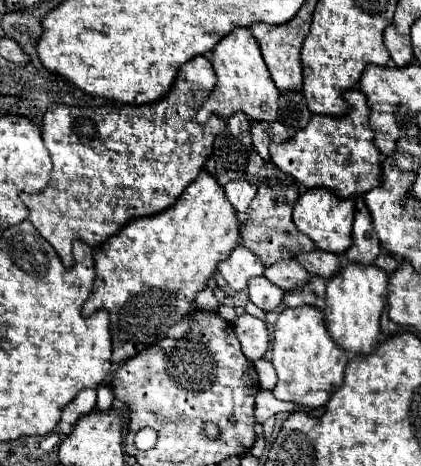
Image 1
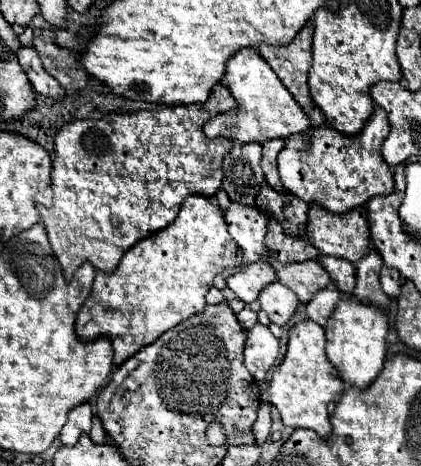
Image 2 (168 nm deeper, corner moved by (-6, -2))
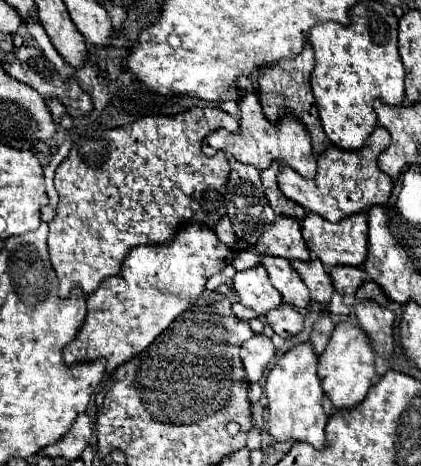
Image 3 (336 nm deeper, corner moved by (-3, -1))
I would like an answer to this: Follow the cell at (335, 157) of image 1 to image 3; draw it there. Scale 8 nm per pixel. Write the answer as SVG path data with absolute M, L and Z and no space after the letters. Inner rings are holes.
M378 126L362 150L346 152L330 146L324 154L320 154L318 174L314 180L302 178L292 168L282 168L278 176L278 186L284 192L284 196L288 196L292 202L300 204L308 212L316 212L328 222L340 222L350 214L368 212L368 206L386 204L392 192L392 180L378 170L378 156L388 146L390 146L390 134L386 128Z

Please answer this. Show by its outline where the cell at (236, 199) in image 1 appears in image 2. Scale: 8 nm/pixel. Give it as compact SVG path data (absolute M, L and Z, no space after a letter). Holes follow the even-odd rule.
M229 203L229 209L225 211L225 221L231 237L243 249L249 263L253 263L253 259L269 255L265 247L267 215L263 215L257 205L243 207L243 203Z

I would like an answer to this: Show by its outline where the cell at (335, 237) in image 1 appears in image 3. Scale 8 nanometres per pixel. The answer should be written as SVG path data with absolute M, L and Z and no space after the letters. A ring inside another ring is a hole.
M364 212L352 214L342 218L340 222L328 222L318 214L308 214L302 220L302 236L306 240L306 246L314 258L324 262L324 266L362 266L366 260L366 246L368 246L368 216Z

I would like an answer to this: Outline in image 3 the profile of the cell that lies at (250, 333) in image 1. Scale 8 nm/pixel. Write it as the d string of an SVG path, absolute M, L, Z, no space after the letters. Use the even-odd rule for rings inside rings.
M254 336L248 342L244 342L240 356L248 382L260 382L276 356L276 348L268 336Z

